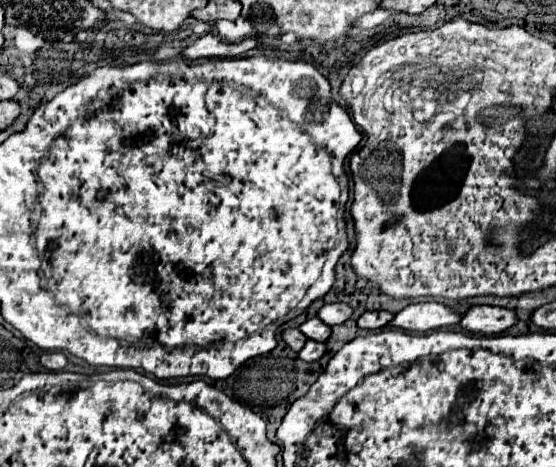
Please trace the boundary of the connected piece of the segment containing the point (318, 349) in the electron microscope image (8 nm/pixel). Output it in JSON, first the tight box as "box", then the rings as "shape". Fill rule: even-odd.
{"box":[299,340,325,362],"shape":[[[307,340],[303,350],[299,352],[299,358],[305,362],[315,362],[315,360],[321,360],[323,354],[325,354],[325,344],[315,342],[315,340]]]}

